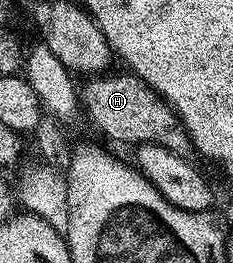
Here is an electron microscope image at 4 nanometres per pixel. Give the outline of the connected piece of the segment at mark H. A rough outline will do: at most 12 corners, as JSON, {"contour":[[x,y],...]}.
{"contour":[[133,73],[80,87],[84,115],[118,143],[186,155],[178,116]]}

